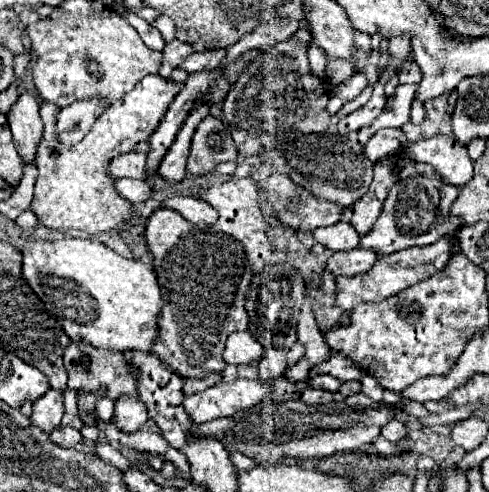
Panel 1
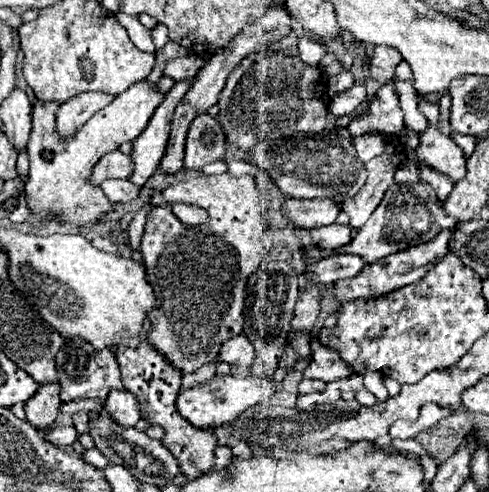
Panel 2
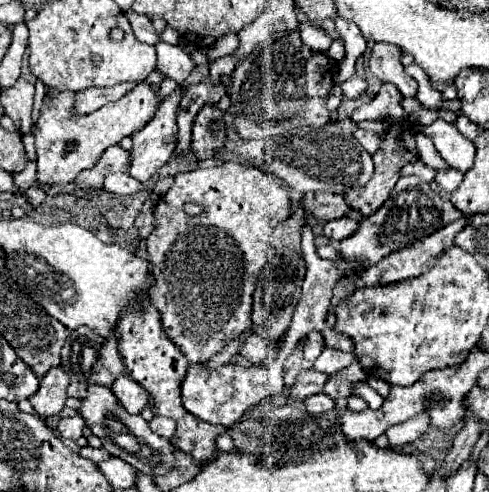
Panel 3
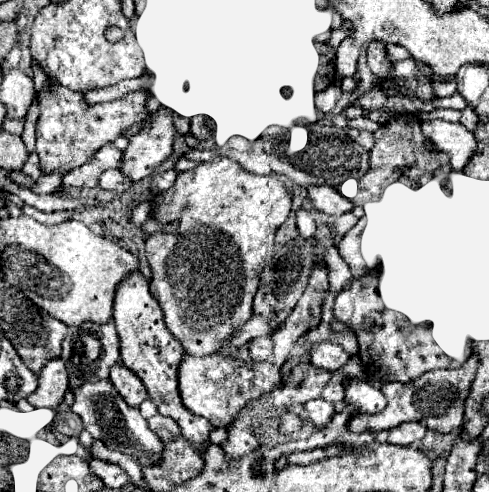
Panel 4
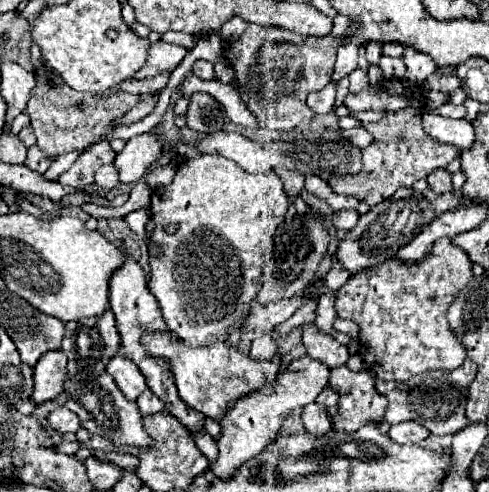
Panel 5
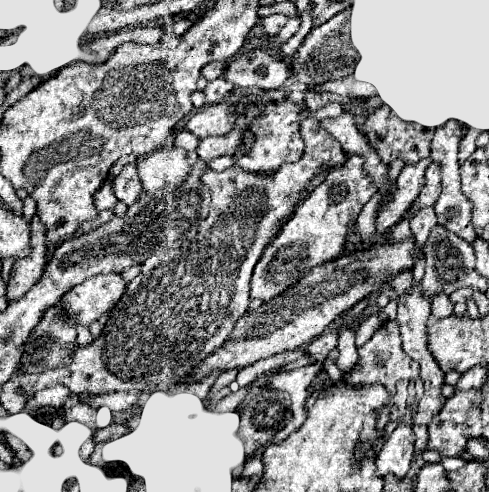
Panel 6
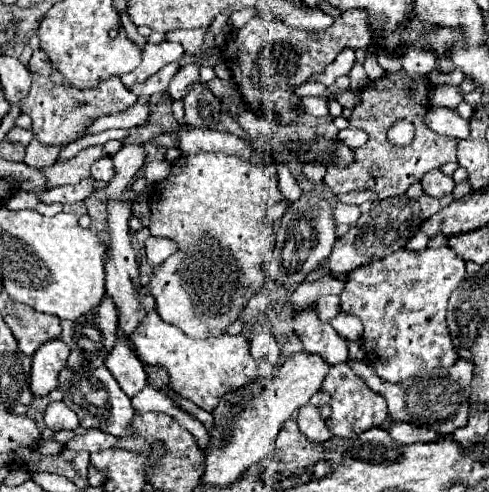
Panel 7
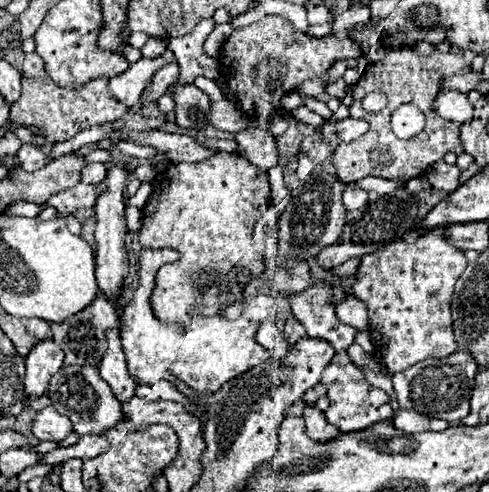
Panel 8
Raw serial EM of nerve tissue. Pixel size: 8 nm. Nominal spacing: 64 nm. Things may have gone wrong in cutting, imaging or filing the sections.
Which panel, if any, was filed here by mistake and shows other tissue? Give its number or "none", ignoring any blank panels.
6

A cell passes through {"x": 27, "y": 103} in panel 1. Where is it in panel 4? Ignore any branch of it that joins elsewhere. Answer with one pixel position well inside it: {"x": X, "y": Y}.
{"x": 17, "y": 92}

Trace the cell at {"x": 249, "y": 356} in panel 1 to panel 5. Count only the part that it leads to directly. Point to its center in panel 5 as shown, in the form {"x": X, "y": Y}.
{"x": 264, "y": 347}

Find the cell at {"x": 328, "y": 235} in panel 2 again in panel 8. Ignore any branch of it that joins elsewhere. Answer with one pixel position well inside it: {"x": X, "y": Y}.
{"x": 353, "y": 198}

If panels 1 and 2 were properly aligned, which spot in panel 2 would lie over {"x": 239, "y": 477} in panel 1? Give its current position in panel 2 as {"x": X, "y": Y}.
{"x": 246, "y": 473}

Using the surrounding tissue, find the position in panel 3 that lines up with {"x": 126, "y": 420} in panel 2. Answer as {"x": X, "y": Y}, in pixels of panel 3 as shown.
{"x": 133, "y": 416}

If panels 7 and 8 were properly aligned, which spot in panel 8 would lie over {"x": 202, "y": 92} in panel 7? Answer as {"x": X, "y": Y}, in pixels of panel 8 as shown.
{"x": 197, "y": 102}

